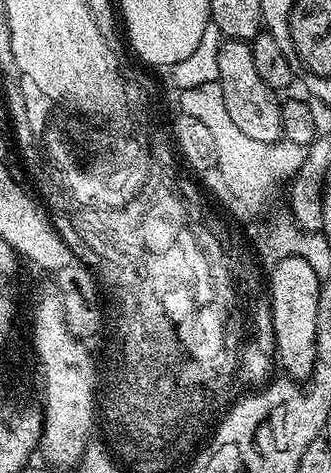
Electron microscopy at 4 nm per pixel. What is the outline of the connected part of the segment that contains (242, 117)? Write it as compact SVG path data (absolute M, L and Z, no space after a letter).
M227 39L224 45L214 54L217 65L218 82L225 103L225 111L229 111L229 119L245 131L251 139L269 141L284 136L280 102L275 102L276 94L270 85L257 75L257 66L253 64L251 46L246 41Z

